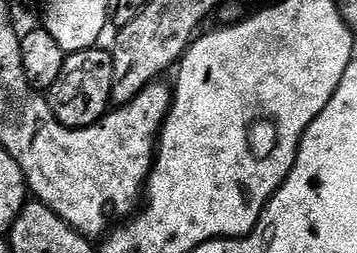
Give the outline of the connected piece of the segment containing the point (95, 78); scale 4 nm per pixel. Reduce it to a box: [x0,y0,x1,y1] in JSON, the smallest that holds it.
[48,47,114,129]

